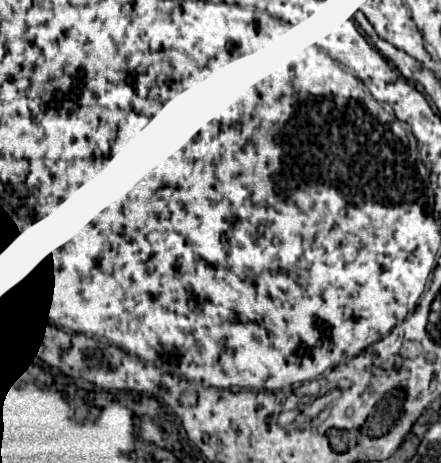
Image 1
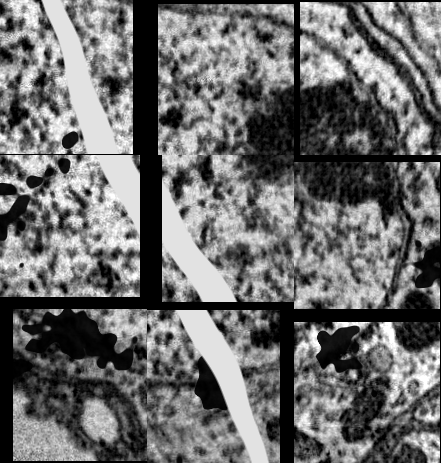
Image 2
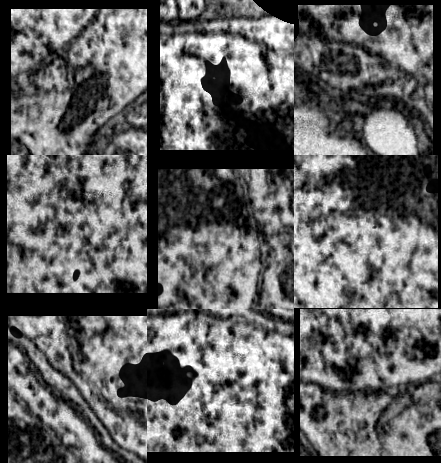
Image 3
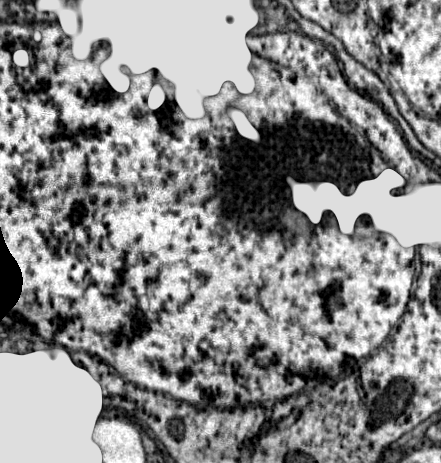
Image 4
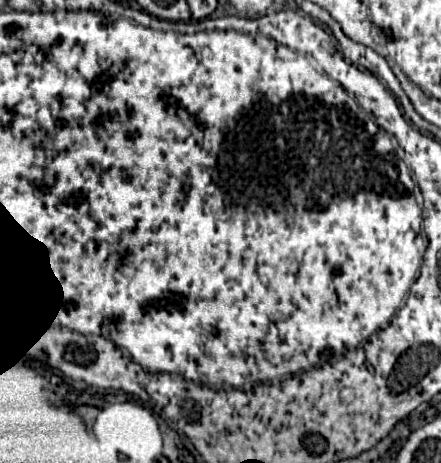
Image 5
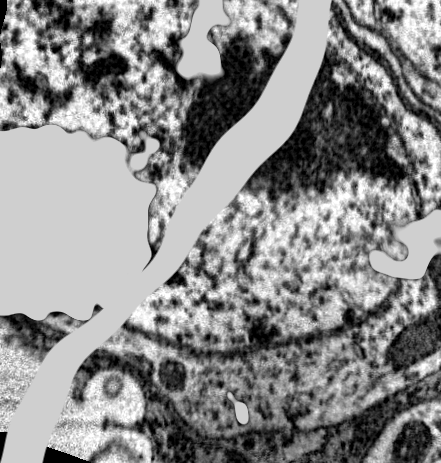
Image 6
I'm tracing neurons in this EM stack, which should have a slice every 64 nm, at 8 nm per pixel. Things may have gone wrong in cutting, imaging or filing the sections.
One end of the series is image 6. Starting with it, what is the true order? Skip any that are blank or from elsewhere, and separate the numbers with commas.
6, 5, 4, 3, 2, 1

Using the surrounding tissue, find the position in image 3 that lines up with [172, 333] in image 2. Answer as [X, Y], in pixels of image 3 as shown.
[350, 341]

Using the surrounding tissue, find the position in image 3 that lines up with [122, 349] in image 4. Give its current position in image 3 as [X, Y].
[394, 39]

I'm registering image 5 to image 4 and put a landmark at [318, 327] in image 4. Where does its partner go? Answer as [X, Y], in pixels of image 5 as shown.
[327, 304]

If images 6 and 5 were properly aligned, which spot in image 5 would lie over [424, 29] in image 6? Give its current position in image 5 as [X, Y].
[422, 49]

